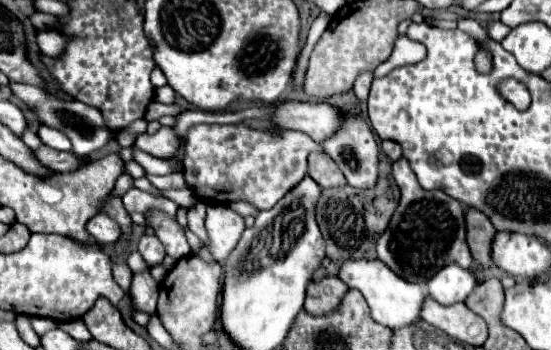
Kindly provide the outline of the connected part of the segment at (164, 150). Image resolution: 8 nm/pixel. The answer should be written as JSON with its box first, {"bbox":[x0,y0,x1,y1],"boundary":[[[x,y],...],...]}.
{"bbox":[135,128,181,160],"boundary":[[[159,128],[153,136],[141,134],[135,140],[135,148],[143,150],[143,152],[155,156],[155,158],[169,160],[169,158],[175,158],[177,156],[179,142],[181,142],[181,138],[175,134],[173,128]]]}

